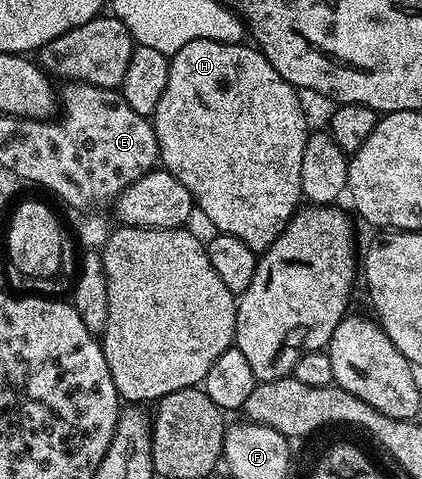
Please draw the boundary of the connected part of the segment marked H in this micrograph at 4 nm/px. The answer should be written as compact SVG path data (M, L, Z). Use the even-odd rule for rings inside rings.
M198 39L194 43L186 43L186 47L182 47L182 51L171 54L168 62L168 78L166 79L166 91L162 91L162 99L158 99L158 107L155 113L152 114L150 120L154 128L156 128L156 138L158 139L158 147L160 148L160 156L158 158L159 164L168 170L170 175L174 175L174 179L178 179L178 183L182 183L182 187L186 187L186 191L190 191L195 208L204 212L204 217L213 225L213 230L216 233L229 233L238 239L242 239L242 243L246 243L246 247L250 247L256 254L261 254L267 251L270 243L274 243L274 239L278 239L278 235L282 235L282 231L286 227L286 223L296 214L296 210L302 201L302 194L300 188L302 187L302 151L306 151L306 143L308 142L308 135L310 126L308 126L308 117L304 114L304 105L300 102L301 94L298 92L296 86L289 83L286 79L282 79L282 75L278 75L278 71L274 71L274 67L265 59L263 53L259 49L253 47L248 43L241 43L239 45L227 45L221 41L211 41L210 39Z

